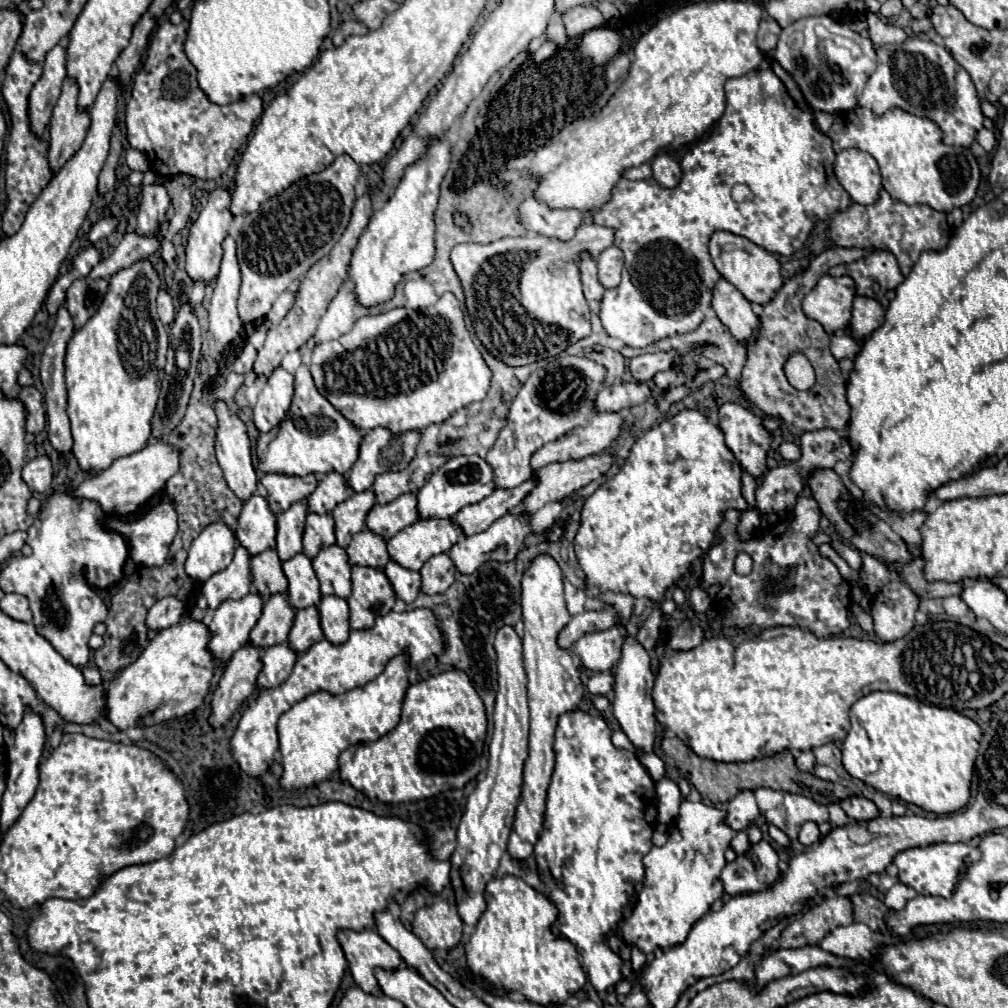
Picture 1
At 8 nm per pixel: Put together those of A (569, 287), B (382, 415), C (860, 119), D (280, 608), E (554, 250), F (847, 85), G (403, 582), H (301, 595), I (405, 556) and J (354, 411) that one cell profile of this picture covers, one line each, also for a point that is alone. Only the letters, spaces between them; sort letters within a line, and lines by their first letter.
A E
B J
C
D
F
G
H
I

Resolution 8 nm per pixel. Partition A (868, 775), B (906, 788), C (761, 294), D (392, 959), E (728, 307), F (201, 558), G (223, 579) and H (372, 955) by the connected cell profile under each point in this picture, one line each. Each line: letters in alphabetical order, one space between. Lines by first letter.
A B
C
D H
E
F
G

